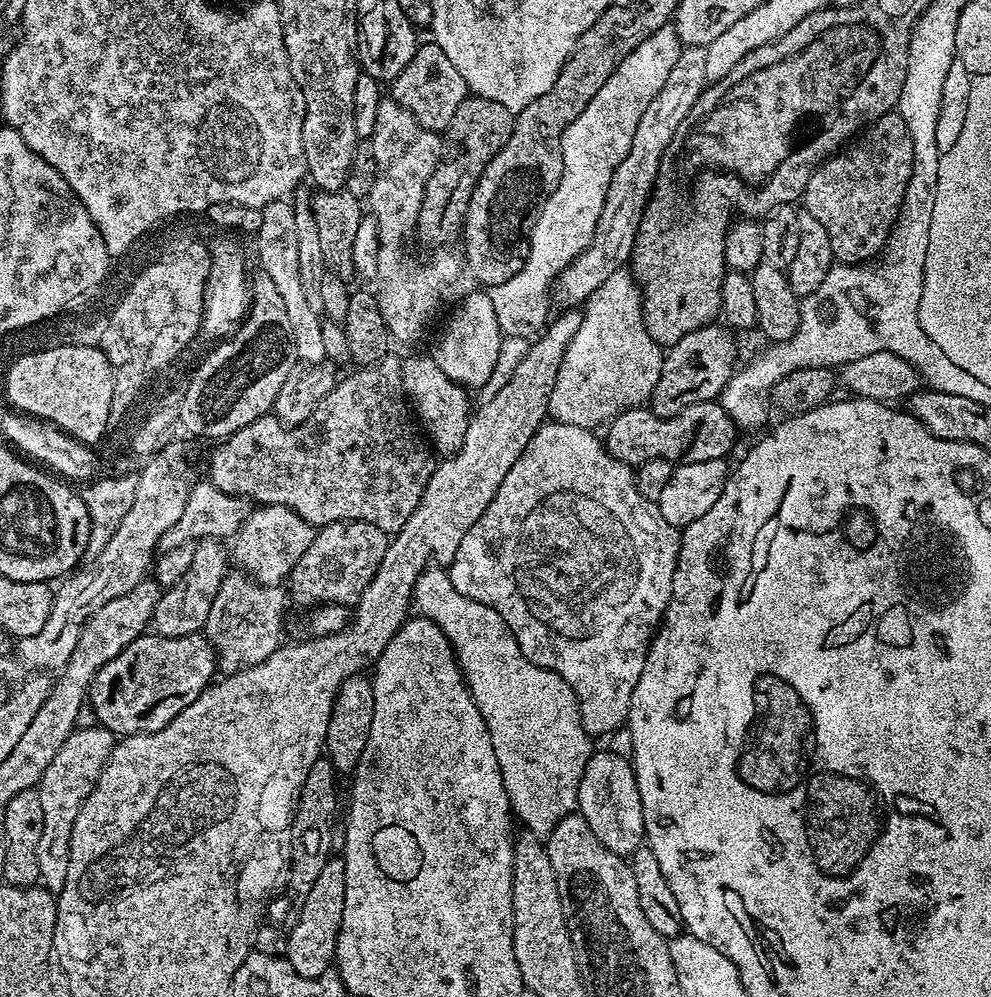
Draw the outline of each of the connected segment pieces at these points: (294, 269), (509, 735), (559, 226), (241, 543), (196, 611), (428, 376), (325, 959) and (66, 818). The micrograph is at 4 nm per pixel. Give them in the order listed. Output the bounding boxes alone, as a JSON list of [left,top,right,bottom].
[[254,199,326,364],[412,566,594,838],[487,26,681,338],[234,504,317,586],[151,538,230,636],[403,355,470,458],[284,854,345,980],[38,726,118,894]]

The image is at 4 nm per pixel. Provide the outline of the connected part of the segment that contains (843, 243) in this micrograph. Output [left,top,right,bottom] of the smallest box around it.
[802,110,913,263]

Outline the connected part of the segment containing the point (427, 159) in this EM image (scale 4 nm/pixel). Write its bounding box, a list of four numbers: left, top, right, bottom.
[366,99,466,341]

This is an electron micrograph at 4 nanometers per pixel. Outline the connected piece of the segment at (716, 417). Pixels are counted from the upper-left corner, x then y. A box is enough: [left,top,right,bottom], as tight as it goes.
[603,400,738,466]

